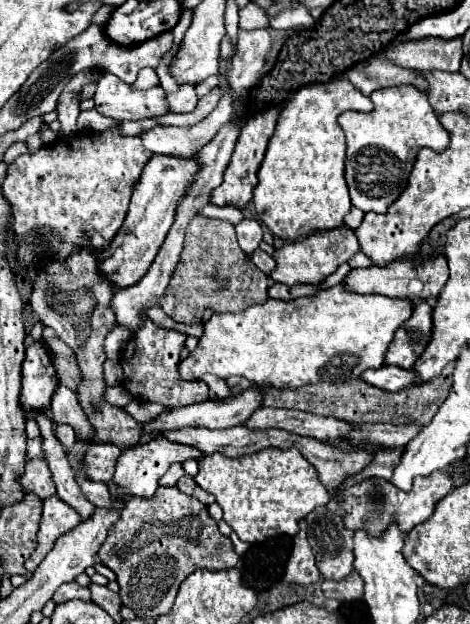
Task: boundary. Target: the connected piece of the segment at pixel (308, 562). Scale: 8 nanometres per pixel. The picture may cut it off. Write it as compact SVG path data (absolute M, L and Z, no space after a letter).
M299 521L299 533L293 537L293 551L285 567L285 577L287 583L315 583L319 579L319 569L315 565L313 551L307 541L307 521Z

